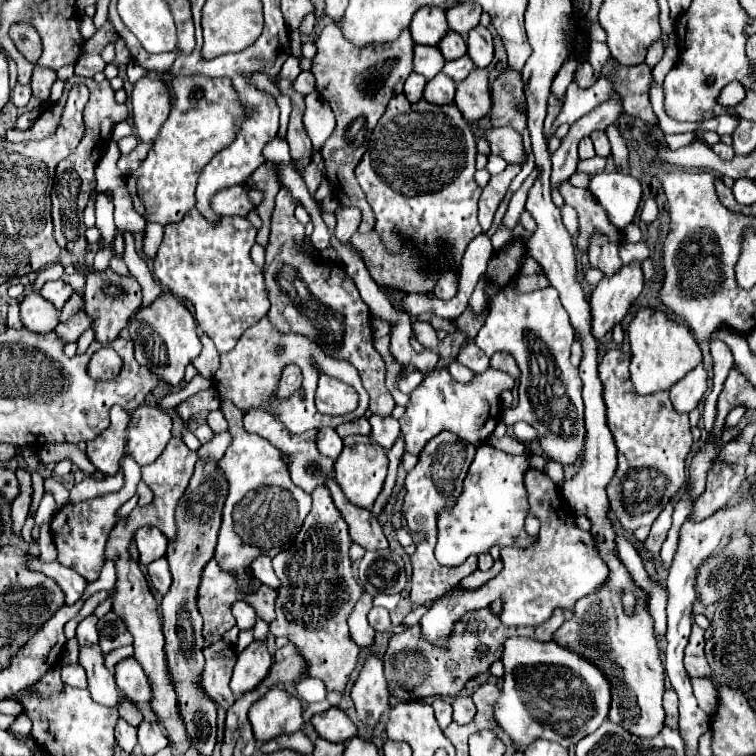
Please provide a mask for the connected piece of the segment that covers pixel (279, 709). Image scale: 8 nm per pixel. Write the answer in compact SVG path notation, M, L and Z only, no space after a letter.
M271 687L249 709L249 721L259 743L267 743L283 733L295 733L303 727L301 701L281 687Z

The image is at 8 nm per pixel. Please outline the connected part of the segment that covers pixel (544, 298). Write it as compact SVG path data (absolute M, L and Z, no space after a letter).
M517 277L491 299L491 313L475 337L475 345L489 357L495 351L507 351L517 359L521 369L519 403L513 411L501 417L507 425L525 421L539 431L539 443L547 457L561 465L573 465L581 457L585 427L583 427L583 399L581 377L569 363L569 347L575 341L575 331L569 315L559 301L553 287L517 294L514 287Z

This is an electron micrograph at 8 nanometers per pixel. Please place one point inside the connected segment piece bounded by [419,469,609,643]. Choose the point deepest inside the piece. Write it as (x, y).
(564, 566)

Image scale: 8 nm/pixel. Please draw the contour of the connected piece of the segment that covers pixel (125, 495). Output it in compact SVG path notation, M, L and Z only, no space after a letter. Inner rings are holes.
M125 453L125 485L119 493L95 497L91 501L83 501L83 503L77 503L77 505L69 503L61 511L55 513L55 517L51 521L51 533L53 533L57 553L59 553L59 557L57 557L59 563L75 569L87 581L95 581L99 577L99 571L103 567L103 551L105 551L103 547L107 543L109 531L119 521L117 509L135 495L139 481L141 481L141 467L129 453Z

